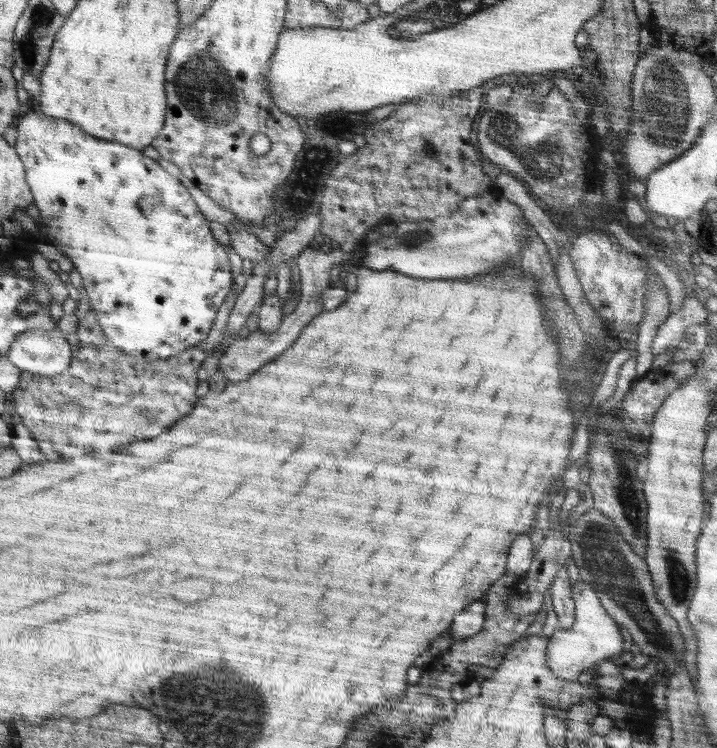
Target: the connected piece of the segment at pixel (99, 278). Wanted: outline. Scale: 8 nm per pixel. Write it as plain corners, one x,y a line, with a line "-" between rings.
28,109
23,114
23,119
18,126
18,155
25,161
29,183
35,194
35,204
41,211
43,223
49,228
52,244
63,251
69,257
74,268
82,277
83,287
90,298
90,309
97,312
97,319
102,324
105,335
118,344
118,348
126,348
132,356
136,356
136,344
138,344
138,360
152,362
152,360
168,359
179,352
201,343
213,328
217,314
230,290
232,290
232,274
228,266
226,250
216,242
210,230
209,220
202,214
195,200
190,196
187,188
184,188
174,176
152,158
144,156
141,150
131,148
129,145
119,144
117,141
100,140
90,134
84,134
78,126
74,126
69,120
46,116
45,112

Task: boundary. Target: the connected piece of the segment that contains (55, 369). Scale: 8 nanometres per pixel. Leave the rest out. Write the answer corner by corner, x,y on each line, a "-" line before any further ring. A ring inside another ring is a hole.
61,329
25,332
7,356
16,366
35,376
51,377
72,366
74,348

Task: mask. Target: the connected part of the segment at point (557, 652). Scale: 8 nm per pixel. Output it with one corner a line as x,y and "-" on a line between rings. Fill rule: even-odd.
579,576
578,583
571,587
575,602
575,620
570,629
557,629
549,638
547,664
562,680
576,681
581,672
596,668
598,662
622,654
624,641
617,623
602,606
597,592

